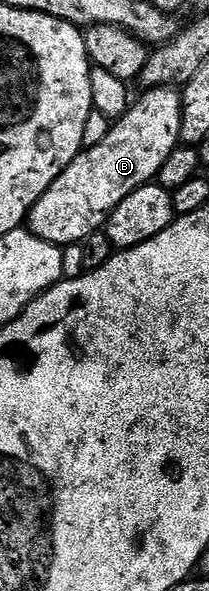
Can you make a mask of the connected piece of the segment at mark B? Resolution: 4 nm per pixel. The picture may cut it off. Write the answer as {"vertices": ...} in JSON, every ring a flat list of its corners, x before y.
{"vertices":[[172,87,150,89,141,94,140,98,135,98,128,112,111,126,106,137,93,149,84,149,78,154,70,163,70,167,66,167,66,171,62,171,62,175,58,175,58,179,50,183,42,199,34,203,34,207,28,213,26,227,31,233,38,235,38,239,46,239,61,247,83,243,90,234,99,233,105,228,108,216,122,199,159,178,166,159,170,159,172,152,181,144,182,97]]}

